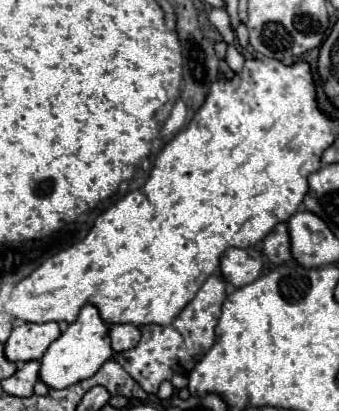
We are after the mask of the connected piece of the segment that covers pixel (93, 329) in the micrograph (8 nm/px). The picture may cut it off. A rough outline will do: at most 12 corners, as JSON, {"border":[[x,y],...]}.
{"border":[[93,304],[43,354],[49,388],[91,378],[111,356]]}

